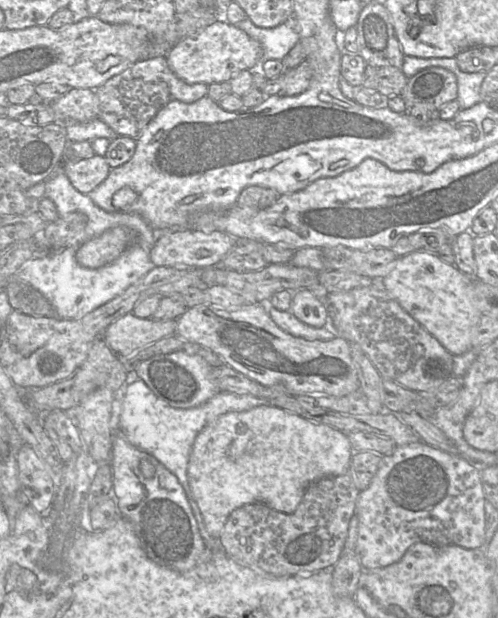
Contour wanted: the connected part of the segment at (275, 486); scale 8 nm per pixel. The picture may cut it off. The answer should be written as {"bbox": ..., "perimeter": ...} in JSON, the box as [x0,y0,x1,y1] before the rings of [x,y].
{"bbox":[188,405,354,540],"perimeter":[[[261,405],[243,412],[229,412],[223,414],[216,418],[198,434],[194,441],[188,464],[189,485],[193,498],[196,501],[202,514],[202,518],[207,532],[213,538],[219,540],[225,523],[229,518],[230,514],[235,509],[240,508],[244,505],[260,503],[276,511],[280,511],[286,514],[293,513],[301,502],[307,487],[311,483],[325,477],[339,476],[346,473],[347,471],[350,471],[350,463],[353,452],[354,450],[348,439],[347,434],[341,432],[340,430],[327,424],[313,422],[309,419],[305,419],[304,417],[296,413],[291,413],[276,406]]]}

